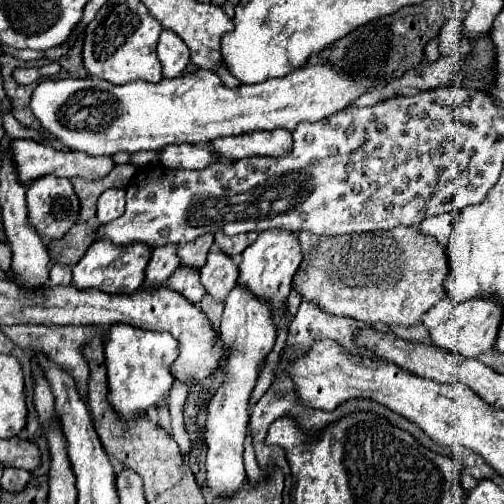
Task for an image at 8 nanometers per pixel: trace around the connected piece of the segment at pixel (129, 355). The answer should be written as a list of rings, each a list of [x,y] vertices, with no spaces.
[[[115,323],[109,327],[105,343],[105,365],[109,379],[109,401],[125,423],[133,421],[147,407],[155,407],[173,385],[171,365],[177,359],[177,343],[171,333],[147,331],[141,327]]]

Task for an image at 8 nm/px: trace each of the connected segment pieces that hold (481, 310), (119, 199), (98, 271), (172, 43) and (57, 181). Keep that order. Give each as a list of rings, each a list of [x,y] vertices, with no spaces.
[[[471,299],[467,303],[455,305],[451,317],[439,327],[431,329],[431,341],[439,349],[447,349],[453,351],[455,355],[475,359],[494,348],[497,333],[499,333],[499,307],[495,307],[495,303],[487,303],[487,299]]]
[[[107,189],[97,203],[97,221],[101,225],[111,223],[125,211],[125,189]]]
[[[97,239],[87,253],[81,257],[81,261],[75,265],[73,269],[73,285],[79,289],[101,289],[105,293],[135,293],[143,281],[145,281],[145,267],[151,259],[151,247],[147,247],[145,243],[131,243],[127,247],[115,247],[109,239]]]
[[[163,31],[157,43],[157,55],[163,65],[163,79],[181,77],[189,63],[189,49],[183,39],[171,31]]]
[[[45,175],[41,179],[35,179],[27,187],[27,219],[29,219],[29,225],[35,227],[35,231],[41,237],[61,239],[77,223],[77,217],[79,217],[79,199],[69,179]]]

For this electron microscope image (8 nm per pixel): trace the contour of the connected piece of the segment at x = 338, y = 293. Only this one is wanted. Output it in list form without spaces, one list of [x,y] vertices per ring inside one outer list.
[[[409,227],[337,237],[321,237],[309,231],[301,231],[299,241],[303,247],[303,263],[293,277],[293,289],[325,313],[361,319],[371,325],[419,325],[421,315],[445,297],[443,283],[447,279],[449,263],[443,245],[435,237],[421,235]]]

